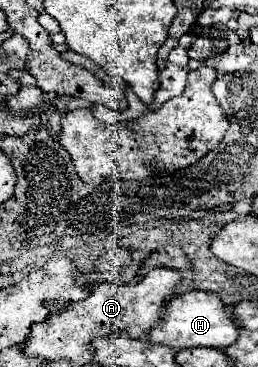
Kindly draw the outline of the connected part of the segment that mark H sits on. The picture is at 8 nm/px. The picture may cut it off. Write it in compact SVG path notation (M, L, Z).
M189 291L183 295L173 297L165 311L161 321L149 331L149 341L169 345L173 349L189 349L189 347L217 347L225 349L227 345L233 345L239 339L239 325L235 323L233 313L227 305L223 305L221 297L217 293L205 293L205 291Z

